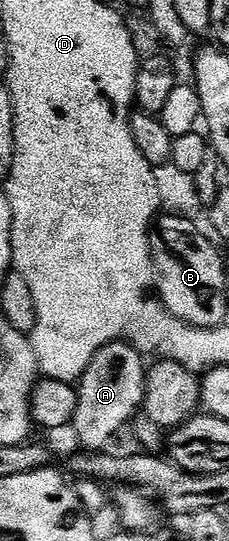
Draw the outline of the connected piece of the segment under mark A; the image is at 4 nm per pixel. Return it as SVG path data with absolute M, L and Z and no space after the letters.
M106 343L89 361L83 378L78 380L79 404L75 410L73 428L80 448L99 453L123 426L140 414L147 384L147 367L144 356L130 343Z

